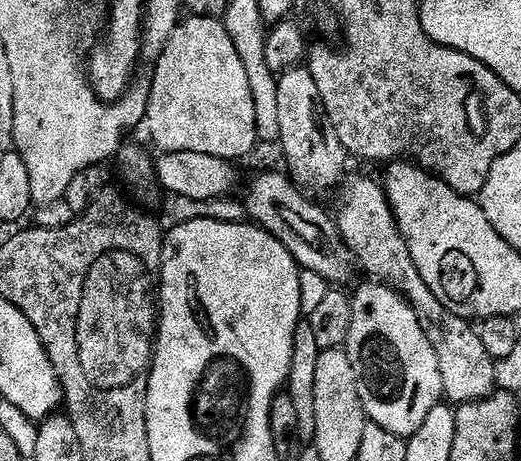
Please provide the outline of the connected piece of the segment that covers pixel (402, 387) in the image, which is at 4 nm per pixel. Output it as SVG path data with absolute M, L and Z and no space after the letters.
M370 281L367 287L362 287L358 292L353 293L351 302L351 331L348 333L344 349L356 369L358 392L360 393L360 401L366 410L367 420L376 425L380 425L384 429L388 429L388 433L409 437L416 433L416 429L420 429L420 425L424 425L424 417L428 417L428 413L432 413L432 409L443 402L444 396L442 393L442 378L440 377L440 361L434 348L435 340L433 338L429 339L429 337L426 336L426 331L422 328L422 323L418 320L417 313L414 312L392 288L386 286L390 285L383 285L378 281Z

